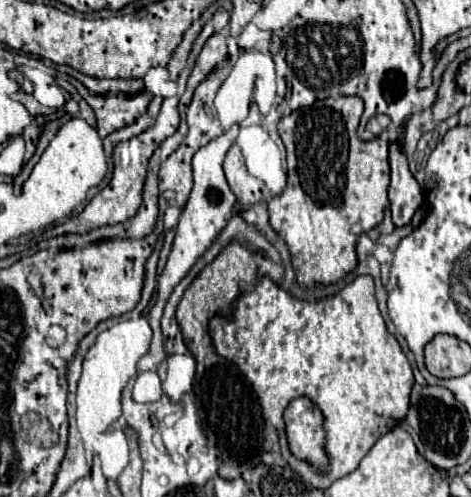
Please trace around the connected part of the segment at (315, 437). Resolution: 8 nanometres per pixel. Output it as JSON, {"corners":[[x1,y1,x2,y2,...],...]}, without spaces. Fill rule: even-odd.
{"corners":[[299,397,289,403,285,411,285,425,293,453,313,461,313,465,325,465,323,417,307,397]]}

